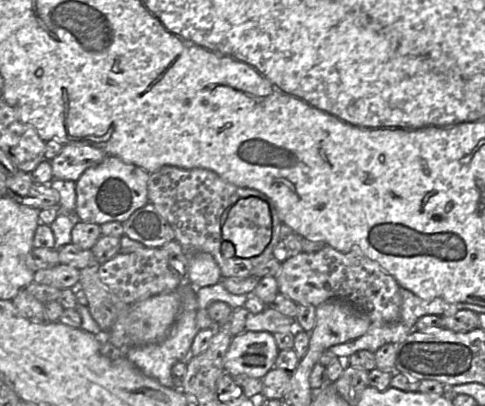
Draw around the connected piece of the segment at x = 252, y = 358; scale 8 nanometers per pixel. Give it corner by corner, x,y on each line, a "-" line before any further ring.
246,332
234,336
224,358
224,370
231,376
247,375
262,379
274,367
279,349
269,332

